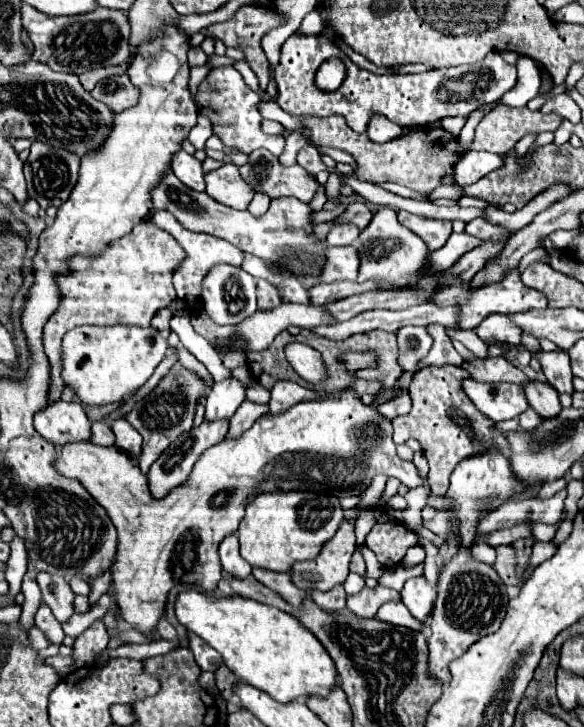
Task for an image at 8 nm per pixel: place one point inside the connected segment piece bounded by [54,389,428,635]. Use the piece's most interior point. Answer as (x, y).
(336, 445)

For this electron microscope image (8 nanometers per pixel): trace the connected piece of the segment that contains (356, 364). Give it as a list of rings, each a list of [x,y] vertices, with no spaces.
[[[352,353],[352,355],[344,355],[342,361],[346,363],[348,371],[356,371],[362,367],[372,367],[376,363],[376,357],[372,353]]]

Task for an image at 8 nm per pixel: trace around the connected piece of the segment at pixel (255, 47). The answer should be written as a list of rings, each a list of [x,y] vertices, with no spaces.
[[[244,5],[244,7],[240,7],[240,9],[236,11],[236,15],[234,15],[232,19],[228,19],[228,21],[224,21],[224,23],[214,23],[214,25],[210,25],[206,31],[208,31],[210,35],[218,37],[226,47],[240,49],[240,51],[244,53],[244,61],[246,61],[246,63],[250,65],[250,69],[256,73],[256,77],[258,77],[258,81],[260,81],[260,87],[266,89],[268,77],[270,77],[270,71],[268,71],[270,63],[266,61],[266,55],[264,55],[264,51],[262,51],[262,47],[260,47],[260,41],[262,41],[262,37],[264,37],[268,31],[272,31],[272,29],[284,25],[284,23],[286,23],[286,15],[278,13],[274,7]]]

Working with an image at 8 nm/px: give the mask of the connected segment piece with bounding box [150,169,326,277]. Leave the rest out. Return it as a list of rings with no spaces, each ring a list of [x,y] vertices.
[[[168,169],[162,175],[162,179],[156,183],[156,187],[152,187],[150,193],[152,193],[154,209],[170,211],[182,227],[186,227],[190,231],[206,231],[206,233],[218,235],[218,237],[230,241],[232,245],[236,245],[238,249],[248,251],[252,255],[258,255],[266,263],[278,263],[284,269],[296,269],[296,273],[304,273],[304,275],[312,275],[312,277],[316,277],[316,273],[320,273],[320,265],[324,265],[324,247],[326,247],[326,243],[312,245],[312,225],[310,225],[312,209],[310,209],[308,203],[302,203],[296,197],[272,199],[270,209],[262,217],[252,217],[248,211],[236,211],[236,209],[230,209],[226,205],[220,205],[218,201],[212,201],[212,197],[208,193],[198,193],[198,191],[192,191],[192,189],[184,187],[184,183],[172,173],[172,169]]]

